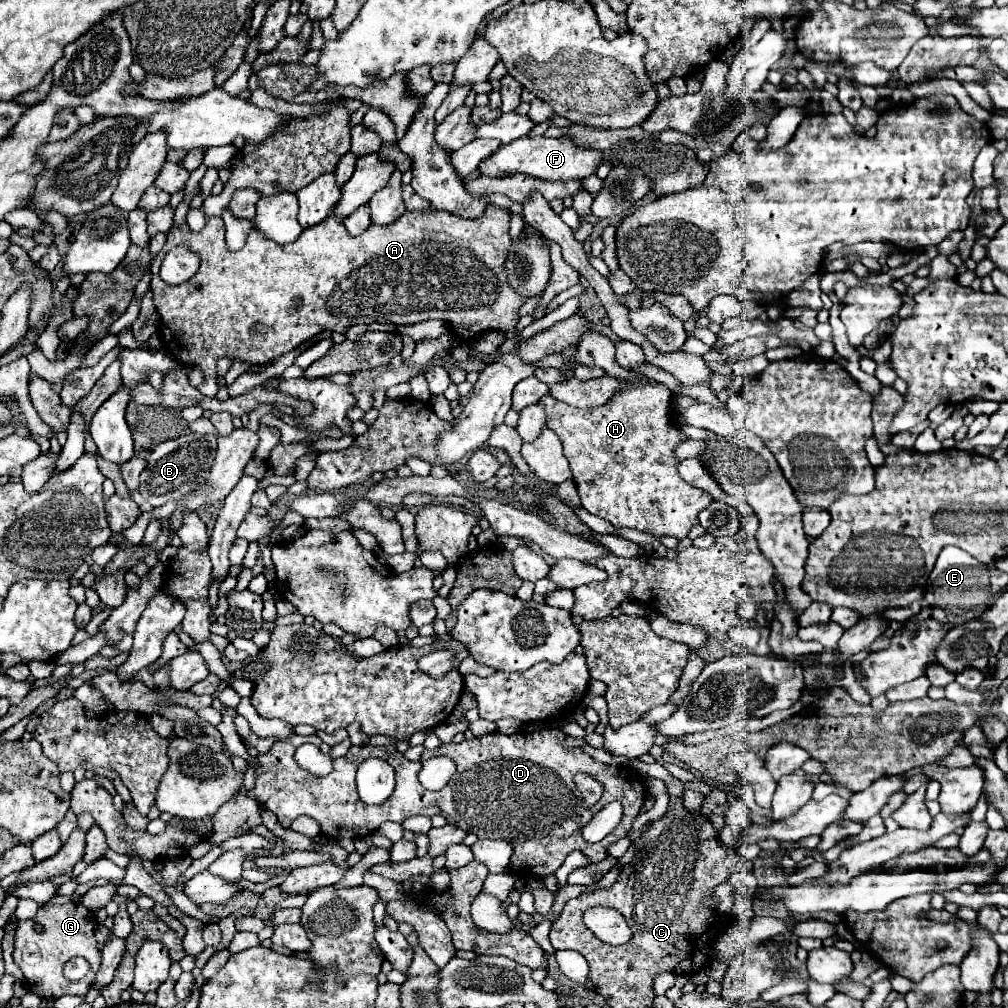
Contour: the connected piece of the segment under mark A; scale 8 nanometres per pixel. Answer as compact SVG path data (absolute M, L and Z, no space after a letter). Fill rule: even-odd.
M490 204L482 218L476 220L464 220L442 210L404 212L392 224L370 224L360 236L350 236L344 224L330 216L324 222L306 228L294 244L286 246L278 246L276 242L270 242L270 238L262 238L254 226L246 236L244 248L238 252L228 250L224 240L224 222L220 216L206 216L206 226L200 232L190 232L188 224L174 224L168 232L166 246L150 266L154 306L160 314L160 338L178 362L202 370L204 380L196 386L200 394L216 396L218 358L226 356L254 366L264 366L324 330L336 330L342 334L348 326L368 322L418 324L424 320L446 320L454 338L460 342L470 342L486 330L508 334L516 328L516 314L524 304L524 298L510 288L504 270L504 260L512 244L508 222L510 212ZM176 246L188 246L194 250L202 258L202 264L188 282L168 286L160 280L158 270L160 260ZM298 298L302 300L302 306L296 302Z

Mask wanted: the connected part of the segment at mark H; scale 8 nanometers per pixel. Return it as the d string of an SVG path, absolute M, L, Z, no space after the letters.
M626 386L622 392L616 392L610 402L600 408L578 410L564 402L558 402L550 396L540 400L548 412L548 428L558 434L564 446L564 456L570 462L572 480L580 494L582 506L604 520L608 520L616 528L634 528L640 532L648 532L656 538L660 536L676 536L678 540L686 538L690 528L700 524L698 512L710 506L712 498L708 492L698 490L686 484L678 476L680 460L674 456L674 450L680 442L688 440L680 426L674 420L672 412L672 392L664 386Z

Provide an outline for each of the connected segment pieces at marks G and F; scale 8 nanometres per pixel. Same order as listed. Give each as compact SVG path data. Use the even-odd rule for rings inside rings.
M74 902L50 904L50 908L40 908L32 920L20 920L16 928L14 962L22 968L28 984L32 986L28 990L36 992L42 998L52 998L52 1000L66 994L86 996L90 990L90 982L100 968L100 950L94 938L94 930L96 930L96 916L80 902L78 906ZM34 924L42 924L44 932L42 934L34 932ZM74 956L82 956L90 962L90 972L82 980L66 980L62 974L64 964Z
M566 134L562 138L546 138L546 136L524 136L510 144L500 146L496 154L480 164L480 172L486 176L500 174L528 174L540 180L582 180L598 170L602 164L602 152L578 146L574 138Z

